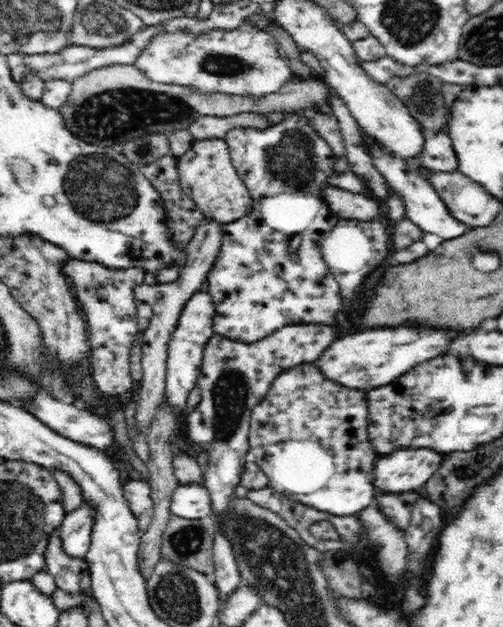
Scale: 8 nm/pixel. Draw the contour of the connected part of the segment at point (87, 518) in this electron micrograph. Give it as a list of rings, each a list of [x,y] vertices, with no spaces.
[[[82,500],[76,510],[66,514],[59,529],[66,555],[83,558],[89,552],[93,532],[93,508]]]

